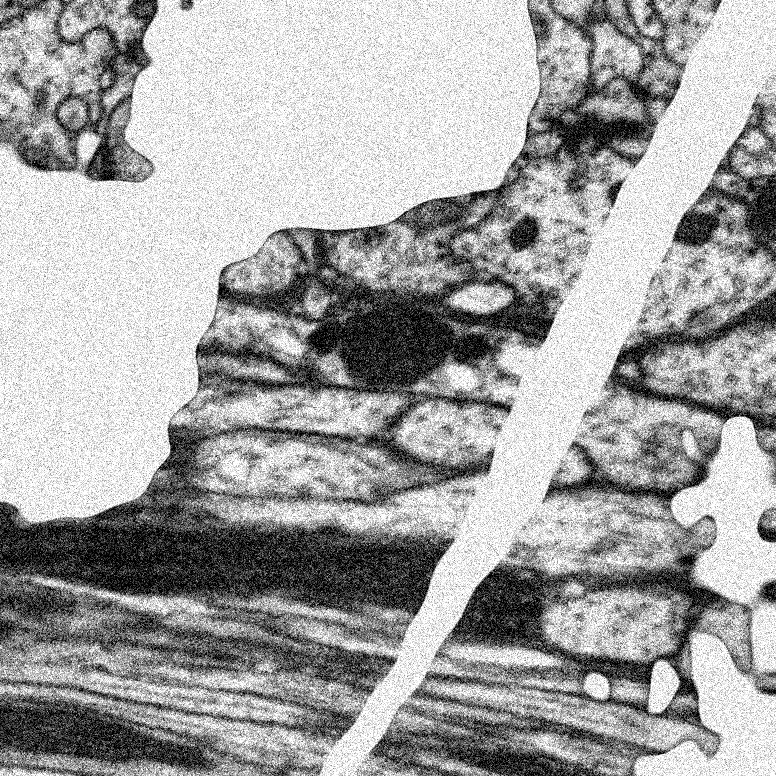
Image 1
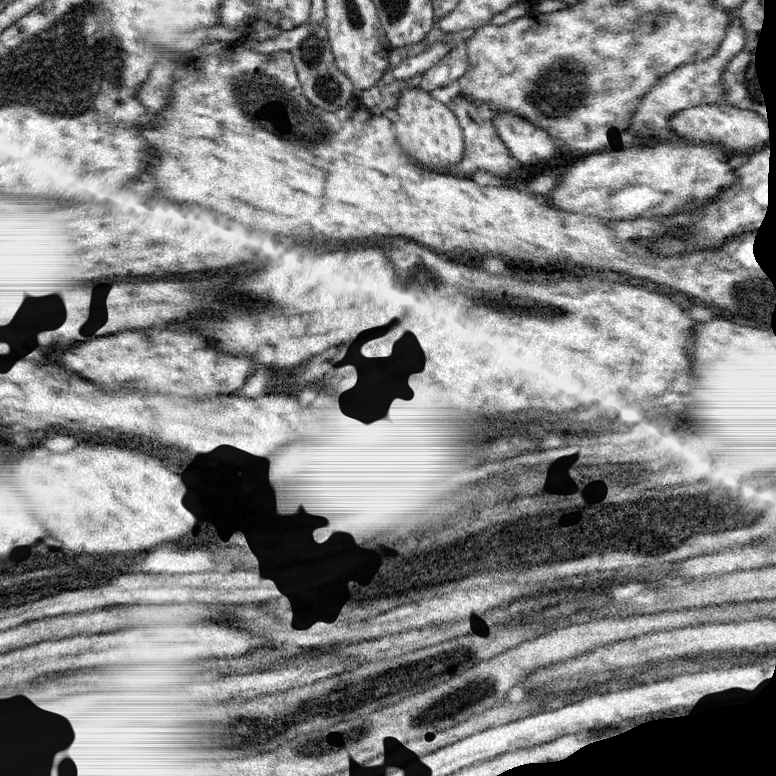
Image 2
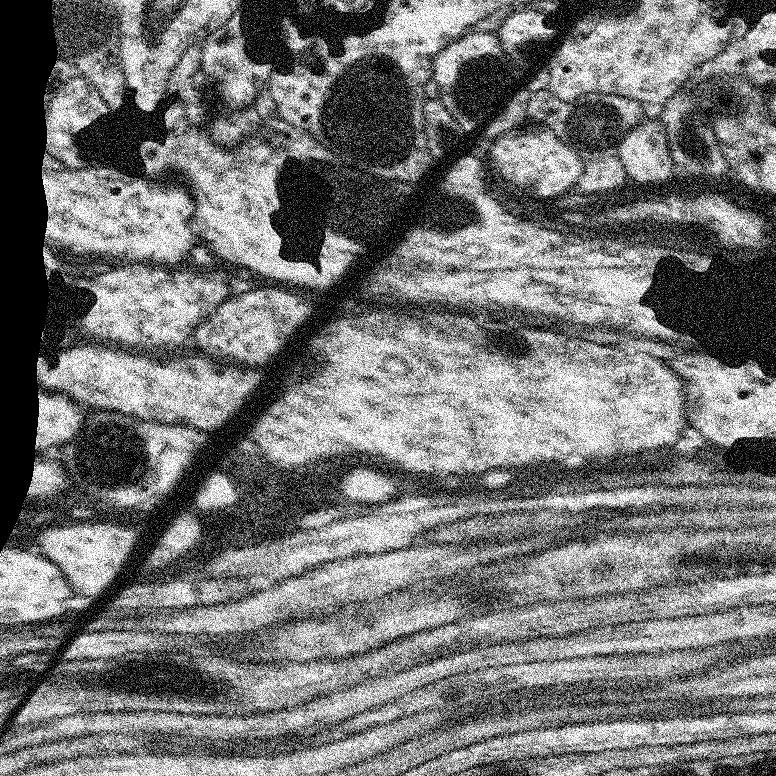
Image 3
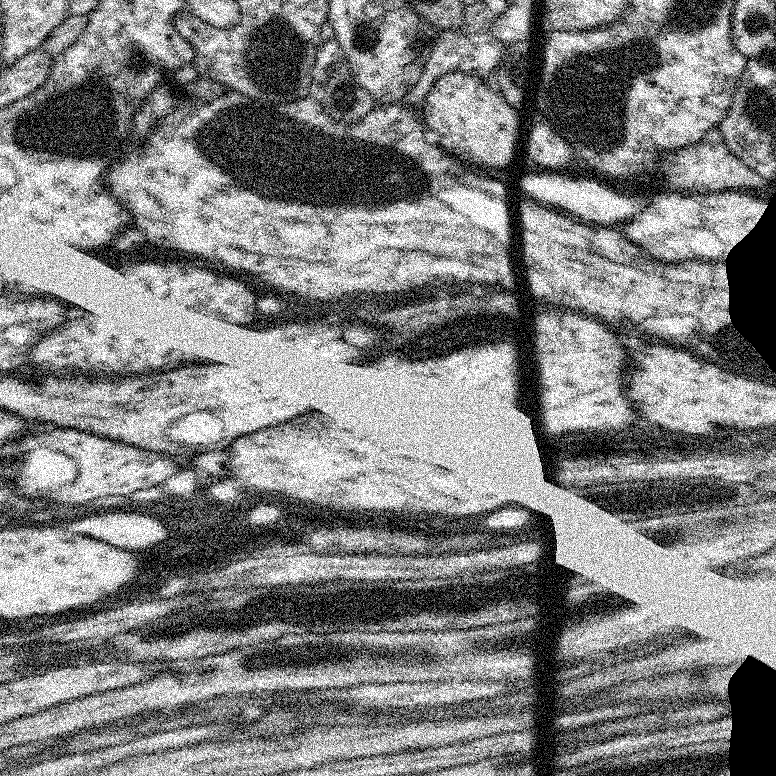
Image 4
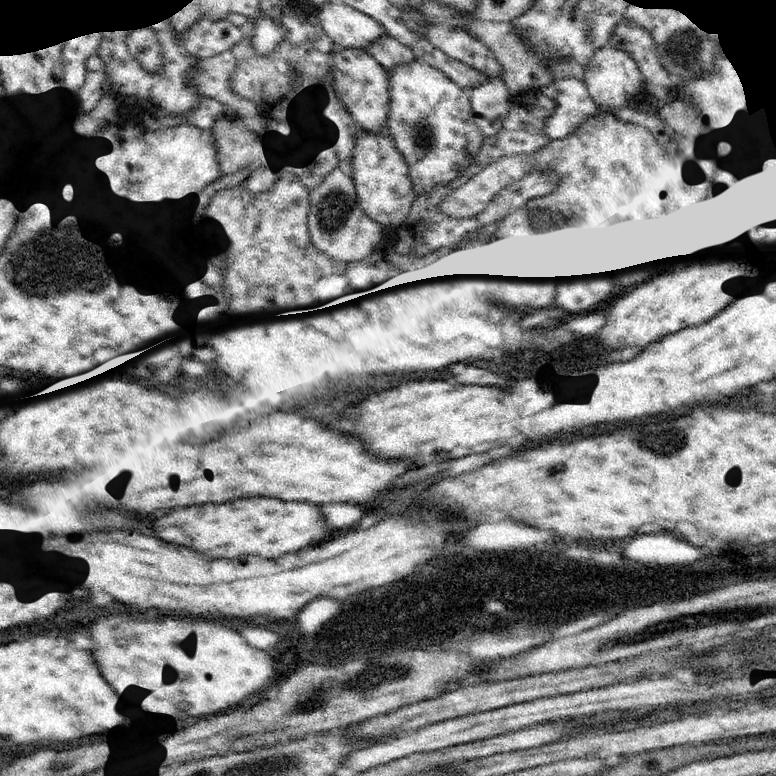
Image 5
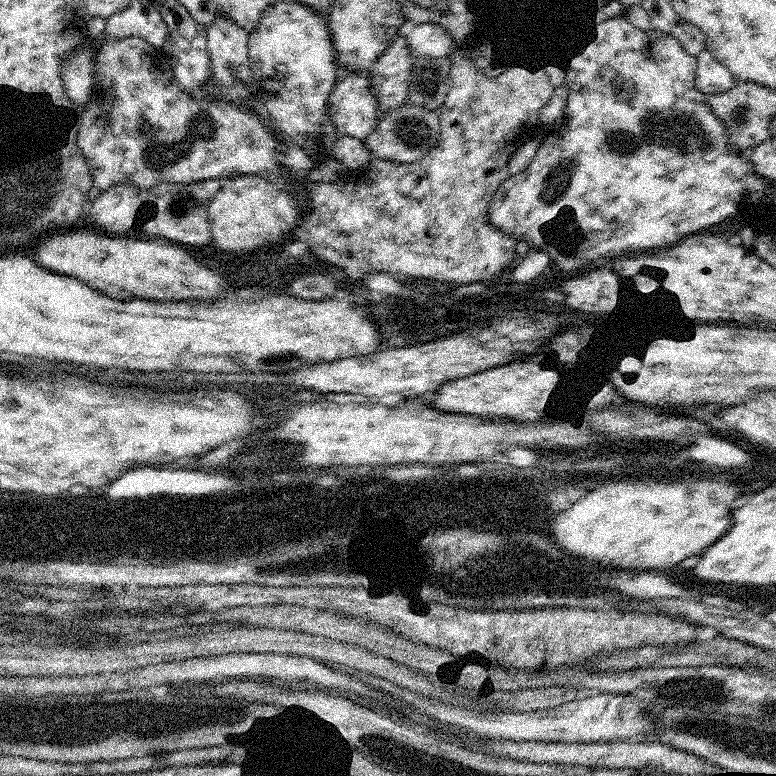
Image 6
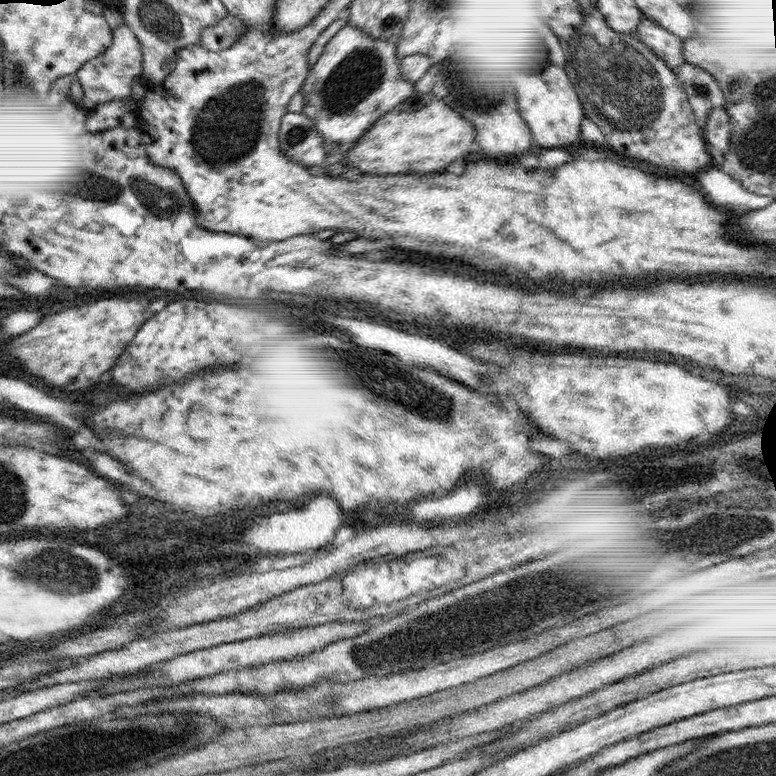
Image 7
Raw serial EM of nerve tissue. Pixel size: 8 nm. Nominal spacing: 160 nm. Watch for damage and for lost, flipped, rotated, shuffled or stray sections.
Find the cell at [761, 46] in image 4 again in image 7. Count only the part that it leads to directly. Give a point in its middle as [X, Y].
[685, 13]

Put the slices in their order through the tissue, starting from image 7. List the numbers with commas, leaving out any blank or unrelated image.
7, 3, 4, 2, 5, 6, 1

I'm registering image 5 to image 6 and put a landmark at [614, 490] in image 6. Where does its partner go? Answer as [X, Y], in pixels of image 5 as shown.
[229, 641]

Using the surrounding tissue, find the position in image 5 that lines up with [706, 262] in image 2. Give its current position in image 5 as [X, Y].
[773, 365]

